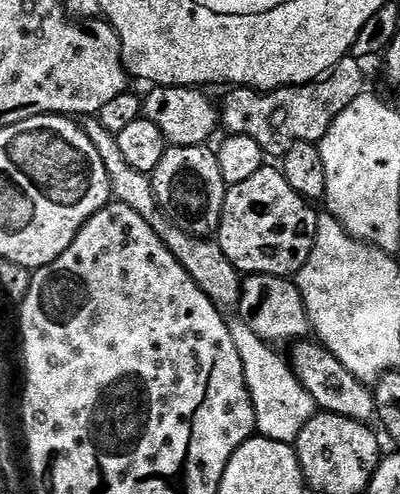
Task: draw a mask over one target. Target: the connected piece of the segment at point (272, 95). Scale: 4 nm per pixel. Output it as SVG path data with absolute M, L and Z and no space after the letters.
M349 55L340 60L331 74L313 81L311 85L298 85L286 89L257 91L236 87L222 101L222 125L232 135L243 135L254 139L266 151L272 149L287 150L299 141L319 143L328 134L330 127L358 95L365 92L364 65Z

